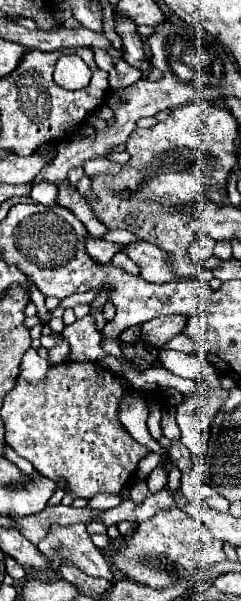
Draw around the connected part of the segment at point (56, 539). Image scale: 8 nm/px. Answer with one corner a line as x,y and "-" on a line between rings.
88,523
70,527
54,525
54,529
50,529
50,533
36,547
42,555
46,555
52,569
58,569
62,561
70,561
86,575
112,579
112,571
104,561
102,553
90,541
86,525

